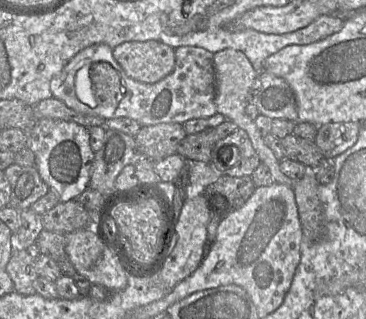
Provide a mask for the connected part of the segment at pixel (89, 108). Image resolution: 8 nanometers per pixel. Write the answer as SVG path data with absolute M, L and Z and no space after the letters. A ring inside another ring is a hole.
M94 44L77 53L50 82L54 98L69 108L85 115L104 120L130 118L141 126L162 123L184 124L191 119L209 118L217 113L215 105L216 81L213 65L214 54L197 46L181 46L175 49L174 70L156 83L142 83L130 78L113 57L113 48L107 44Z

